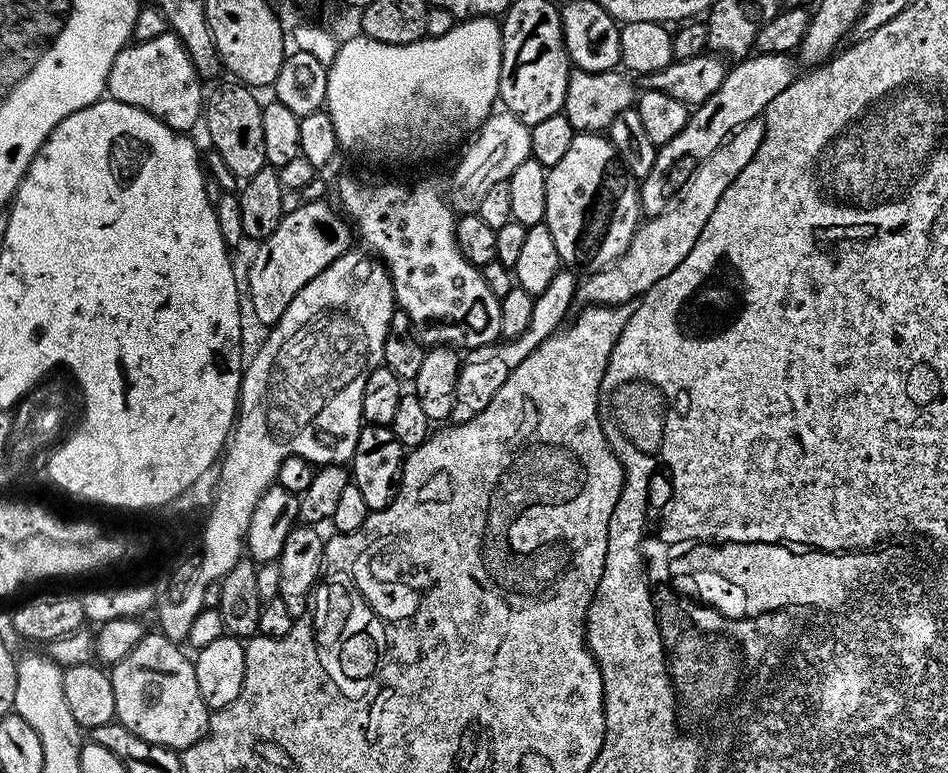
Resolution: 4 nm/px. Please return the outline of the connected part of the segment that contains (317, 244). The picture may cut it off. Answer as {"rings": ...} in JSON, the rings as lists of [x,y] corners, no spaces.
{"rings":[[[312,200],[309,204],[300,204],[296,209],[285,211],[282,222],[278,222],[278,230],[267,236],[259,245],[256,257],[248,268],[248,288],[246,284],[246,300],[252,303],[252,312],[256,320],[265,326],[271,326],[282,318],[286,306],[326,266],[330,266],[341,254],[349,251],[354,232],[349,221],[331,203],[323,204],[320,200]]]}

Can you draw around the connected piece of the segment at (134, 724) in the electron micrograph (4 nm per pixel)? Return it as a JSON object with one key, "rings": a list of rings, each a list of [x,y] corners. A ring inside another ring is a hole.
{"rings":[[[152,630],[142,637],[138,646],[134,646],[134,650],[130,650],[130,654],[126,654],[126,658],[122,658],[122,662],[113,664],[110,668],[116,720],[119,724],[126,726],[130,734],[138,734],[138,738],[146,742],[177,750],[194,746],[194,742],[201,740],[208,731],[210,715],[210,709],[204,704],[202,694],[198,690],[195,663],[190,656],[188,660],[187,654],[180,648],[183,647],[177,641],[166,638],[158,630]]]}

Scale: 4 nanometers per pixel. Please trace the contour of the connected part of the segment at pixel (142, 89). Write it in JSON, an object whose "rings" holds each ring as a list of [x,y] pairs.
{"rings":[[[169,30],[158,34],[158,38],[150,38],[150,42],[129,43],[114,58],[114,66],[110,66],[108,75],[107,95],[111,99],[122,102],[126,106],[134,106],[181,134],[191,133],[195,124],[199,125],[202,120],[202,113],[206,107],[206,92],[200,89],[202,77],[197,72],[186,46],[178,39],[175,32]]]}

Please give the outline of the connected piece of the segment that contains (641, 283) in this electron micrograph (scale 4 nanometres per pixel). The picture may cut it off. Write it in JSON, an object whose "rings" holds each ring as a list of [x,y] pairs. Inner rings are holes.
{"rings":[[[763,119],[748,121],[737,128],[724,144],[718,146],[694,170],[691,180],[664,213],[647,217],[641,223],[626,254],[622,254],[618,262],[601,272],[592,272],[589,280],[579,285],[579,295],[584,295],[588,299],[587,303],[592,306],[624,306],[629,303],[627,300],[635,301],[648,292],[650,286],[666,278],[666,274],[670,274],[670,270],[674,270],[674,266],[678,266],[678,262],[682,262],[682,258],[694,250],[694,242],[698,242],[698,234],[702,234],[710,214],[714,214],[714,206],[722,202],[722,194],[726,194],[730,182],[734,182],[734,178],[746,170],[750,158],[758,154],[758,146],[762,146],[763,137]]]}

